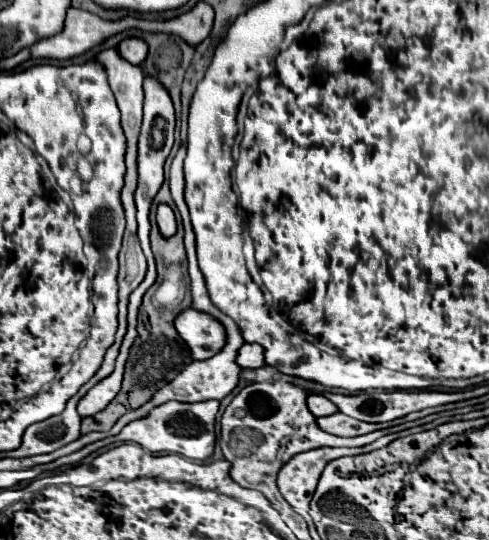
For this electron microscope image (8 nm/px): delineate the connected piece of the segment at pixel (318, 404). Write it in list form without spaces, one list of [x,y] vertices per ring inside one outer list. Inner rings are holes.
[[[310,394],[310,396],[306,398],[306,404],[308,404],[308,410],[310,410],[316,418],[320,418],[320,416],[330,416],[330,414],[338,412],[338,408],[336,408],[326,396]]]

